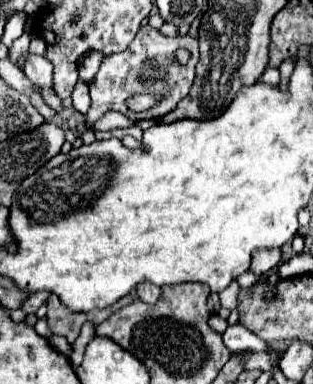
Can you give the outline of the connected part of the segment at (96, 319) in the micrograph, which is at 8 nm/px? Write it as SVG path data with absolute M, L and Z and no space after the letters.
M51 294L49 300L47 300L47 308L49 308L47 320L49 320L49 326L51 326L53 334L65 336L65 338L69 340L69 344L73 344L73 340L77 338L77 334L79 334L79 330L81 330L81 324L83 324L85 320L91 320L93 324L99 324L99 322L107 320L109 314L117 312L119 308L123 308L125 304L129 304L131 300L133 300L131 296L123 296L123 298L119 298L113 306L101 308L101 310L95 308L95 310L91 310L91 312L73 312L73 310L69 310L69 308L59 300L57 294Z

